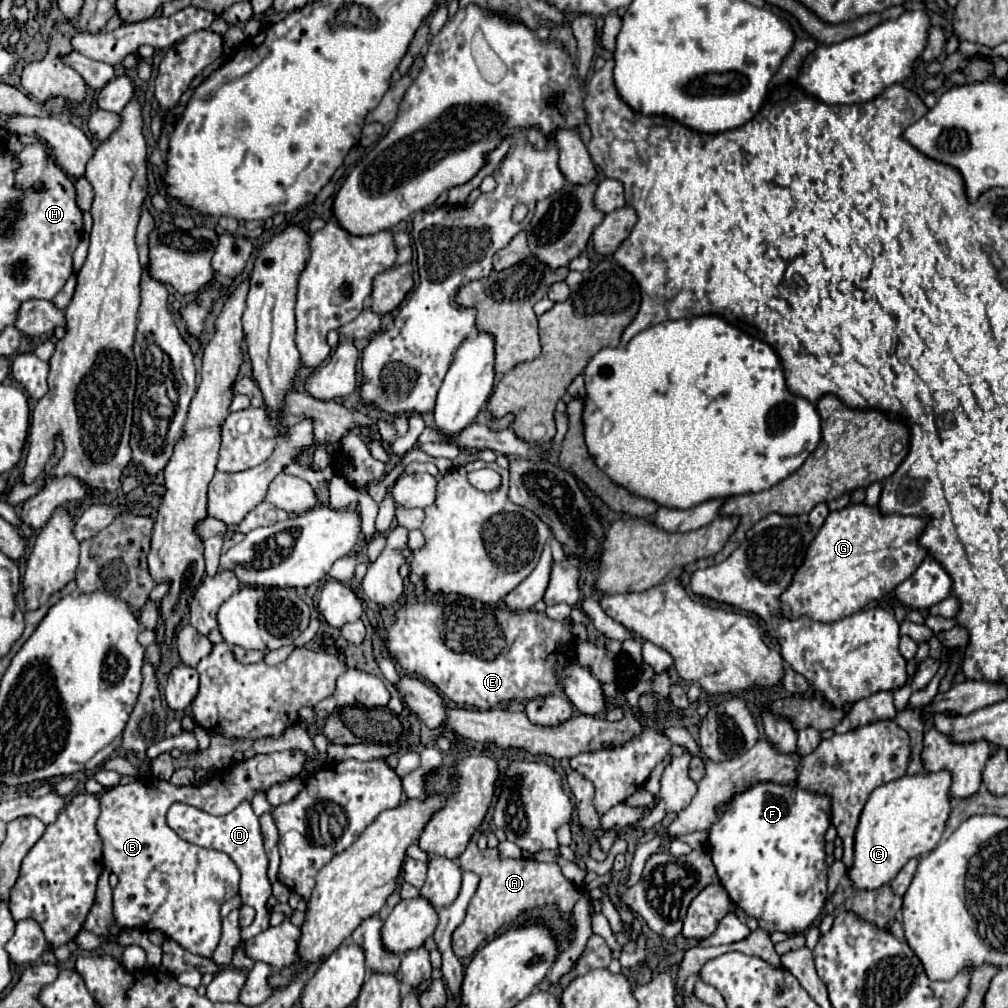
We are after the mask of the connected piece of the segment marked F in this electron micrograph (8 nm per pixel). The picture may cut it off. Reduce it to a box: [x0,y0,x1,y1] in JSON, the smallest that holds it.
[708,783,830,935]

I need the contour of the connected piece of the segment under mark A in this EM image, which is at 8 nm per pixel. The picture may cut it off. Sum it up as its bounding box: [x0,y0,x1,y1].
[452,839,584,959]

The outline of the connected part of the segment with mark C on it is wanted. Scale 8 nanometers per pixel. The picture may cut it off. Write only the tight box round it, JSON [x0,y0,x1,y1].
[848,771,952,891]

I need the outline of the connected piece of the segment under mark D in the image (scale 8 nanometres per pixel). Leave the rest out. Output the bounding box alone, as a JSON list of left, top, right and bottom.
[168,801,272,971]

